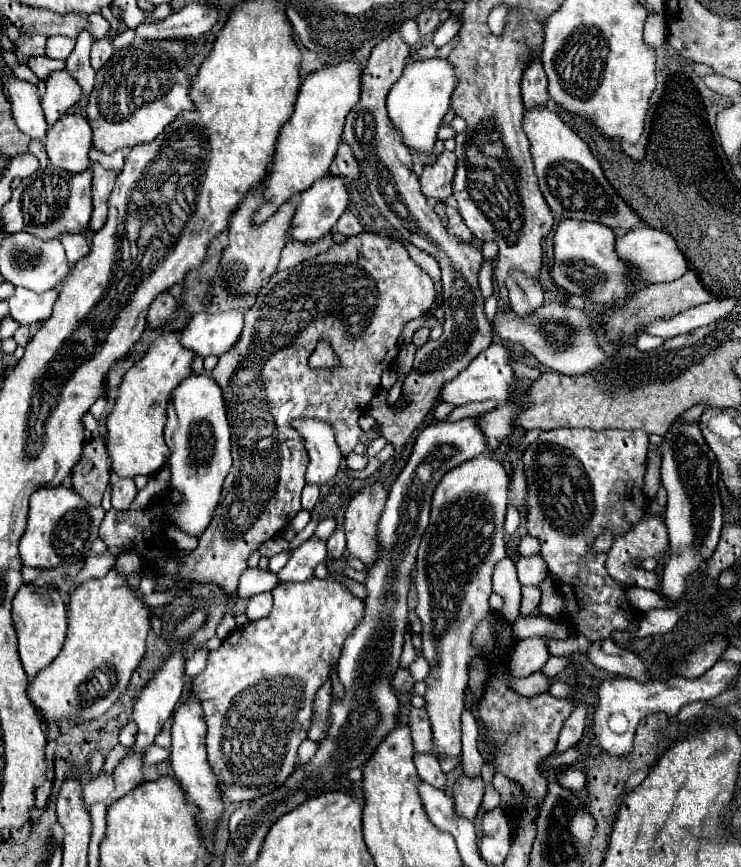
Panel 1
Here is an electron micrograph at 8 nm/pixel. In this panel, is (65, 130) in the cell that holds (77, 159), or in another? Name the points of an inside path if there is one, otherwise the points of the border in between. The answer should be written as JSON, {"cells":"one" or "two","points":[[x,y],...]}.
{"cells":"one","points":[[70,146]]}

